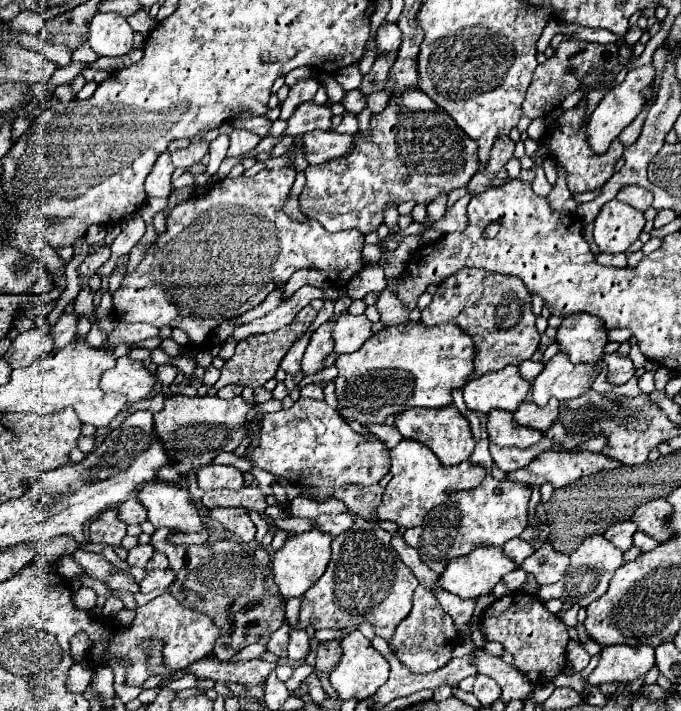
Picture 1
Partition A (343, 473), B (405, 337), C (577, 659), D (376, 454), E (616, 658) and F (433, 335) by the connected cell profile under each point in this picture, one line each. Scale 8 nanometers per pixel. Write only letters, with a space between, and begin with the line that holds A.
A D
B F
C
E

